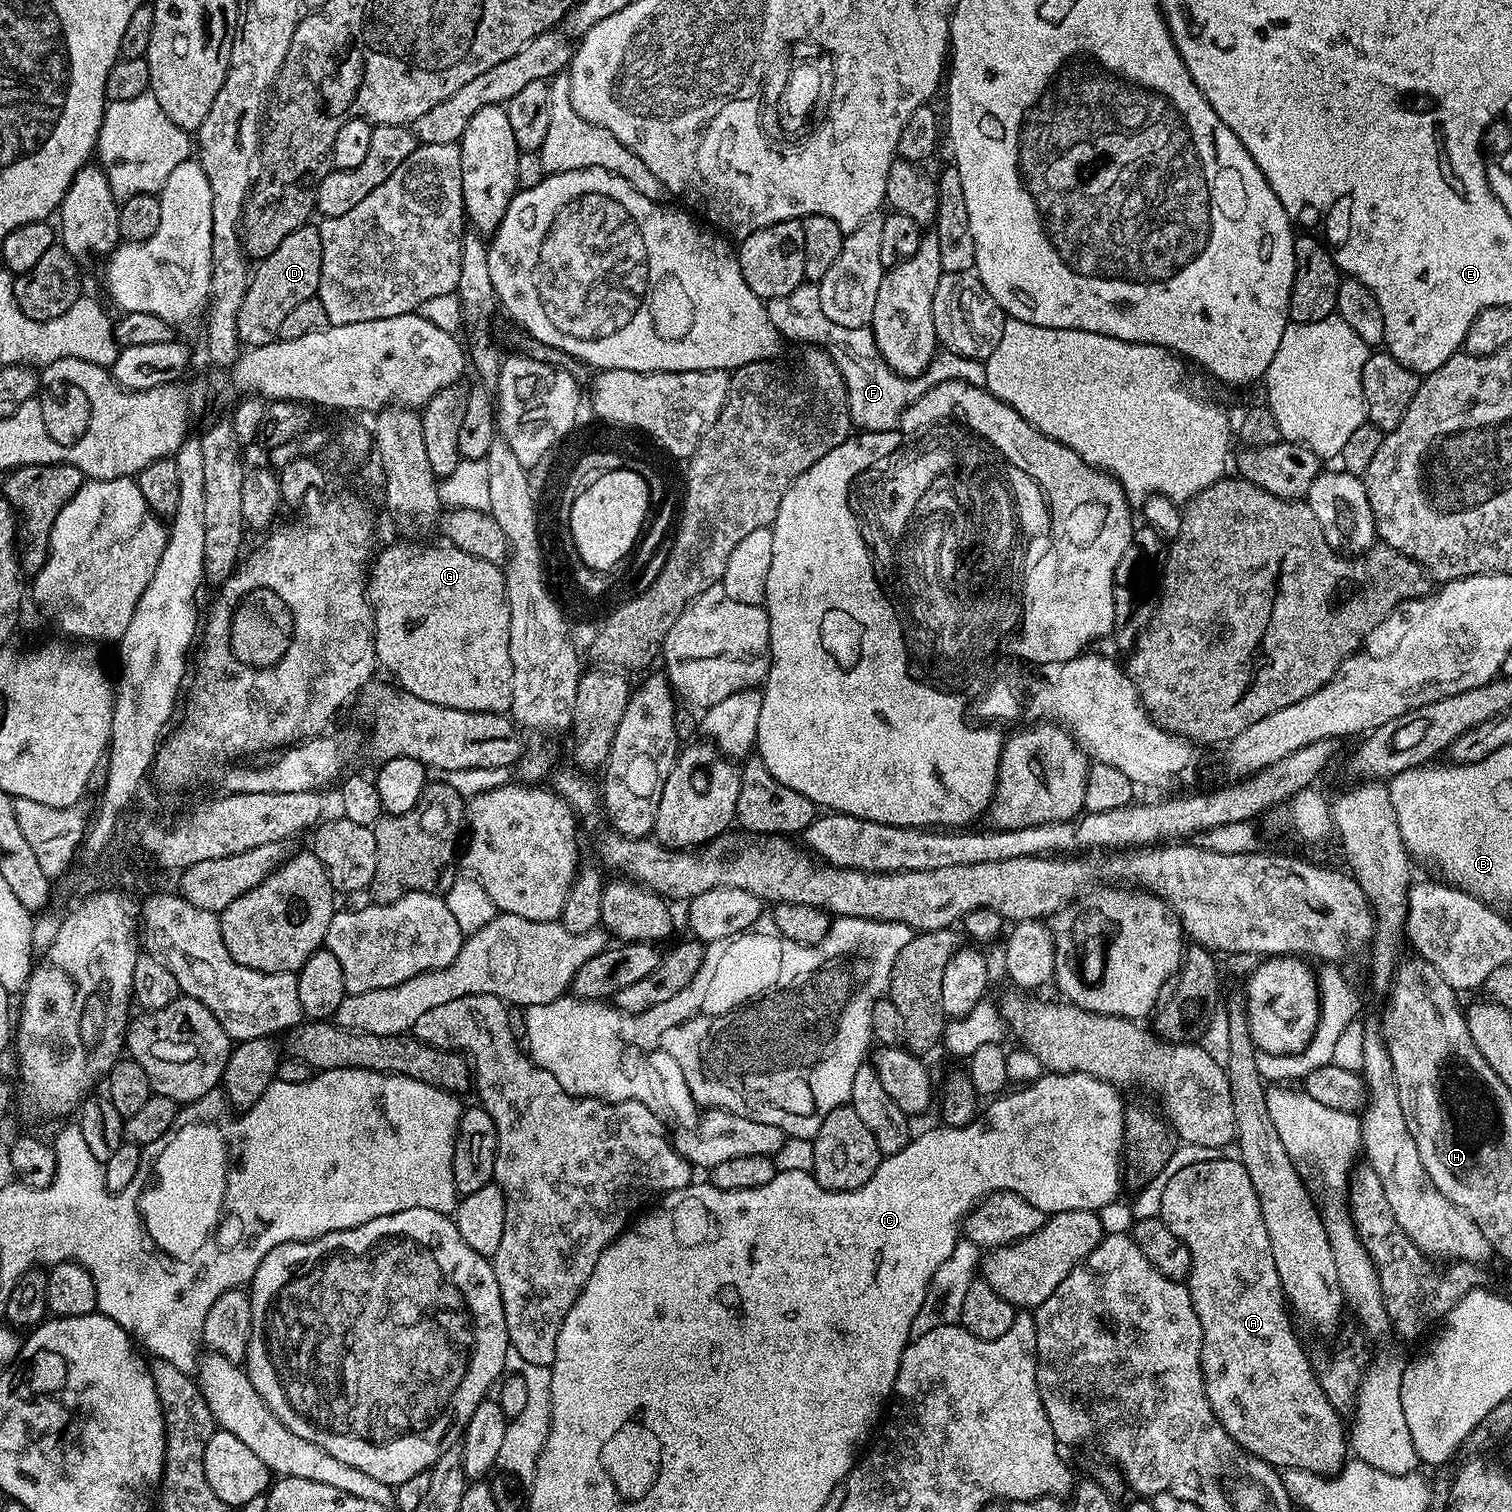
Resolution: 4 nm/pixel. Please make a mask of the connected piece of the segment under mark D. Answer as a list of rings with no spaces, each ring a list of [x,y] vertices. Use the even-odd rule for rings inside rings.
[[[309,222],[294,230],[294,234],[286,234],[286,238],[282,238],[282,243],[278,245],[278,250],[255,265],[248,282],[246,298],[242,298],[242,306],[238,306],[236,315],[241,345],[257,348],[274,343],[286,314],[290,314],[294,306],[316,296],[320,285],[321,254],[319,227]]]

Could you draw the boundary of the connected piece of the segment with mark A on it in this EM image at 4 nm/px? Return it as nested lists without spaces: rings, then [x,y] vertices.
[[[1236,1158],[1188,1164],[1164,1180],[1159,1218],[1170,1226],[1170,1234],[1190,1250],[1192,1265],[1186,1287],[1202,1326],[1202,1378],[1206,1398],[1218,1422],[1243,1451],[1251,1452],[1277,1470],[1301,1468],[1319,1476],[1336,1475],[1350,1456],[1346,1424],[1340,1421],[1341,1413],[1326,1398],[1317,1369],[1314,1364],[1312,1368],[1288,1321],[1286,1297],[1278,1278],[1278,1266],[1274,1266],[1274,1250],[1270,1250],[1270,1234],[1266,1222],[1262,1222],[1262,1210],[1250,1174],[1246,1174]]]

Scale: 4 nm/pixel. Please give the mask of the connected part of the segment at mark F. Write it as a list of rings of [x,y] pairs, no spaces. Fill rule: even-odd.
[[[819,283],[800,284],[790,290],[786,298],[767,301],[766,307],[770,314],[770,322],[774,322],[774,328],[785,341],[801,340],[801,345],[828,350],[848,387],[848,413],[853,425],[865,432],[893,431],[901,422],[904,411],[918,398],[926,395],[934,385],[942,382],[961,380],[970,386],[984,388],[984,361],[959,356],[947,350],[937,351],[923,376],[905,378],[896,375],[881,358],[871,327],[838,326],[838,322],[830,322],[830,318],[826,318],[826,313],[822,310]]]

